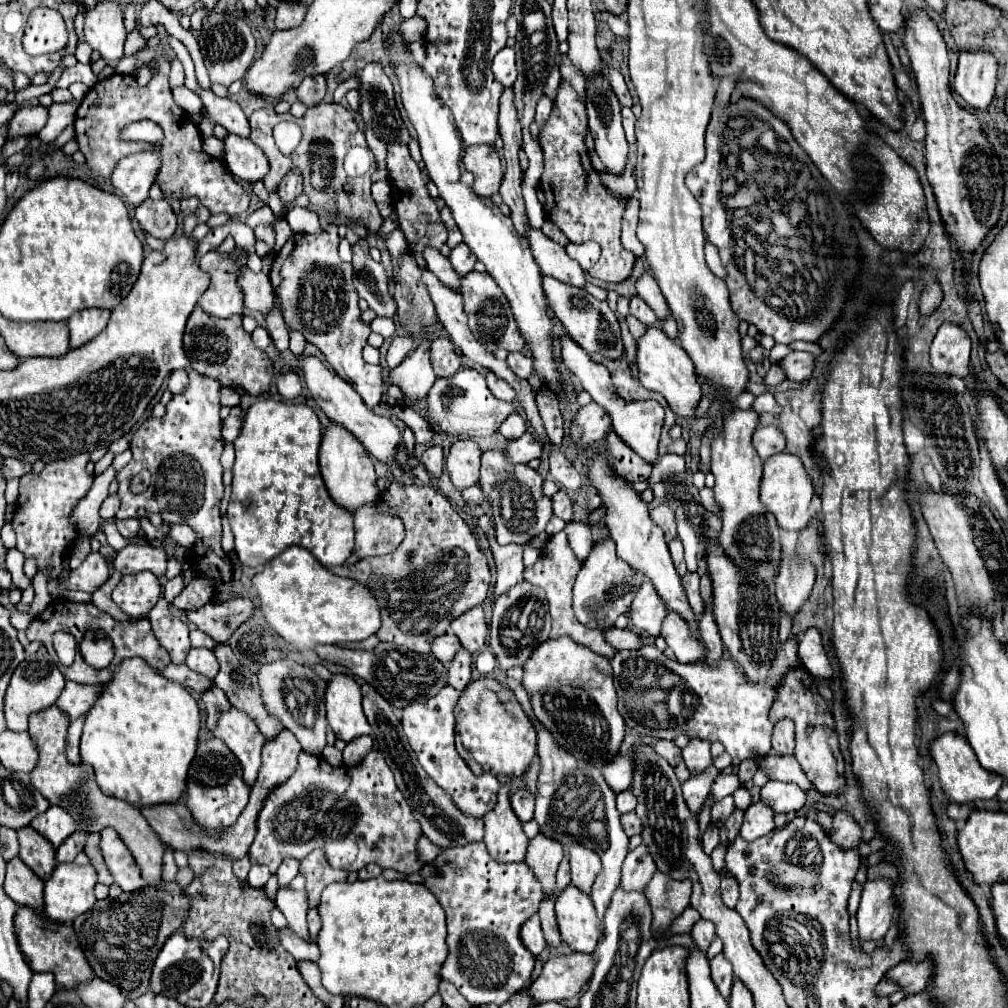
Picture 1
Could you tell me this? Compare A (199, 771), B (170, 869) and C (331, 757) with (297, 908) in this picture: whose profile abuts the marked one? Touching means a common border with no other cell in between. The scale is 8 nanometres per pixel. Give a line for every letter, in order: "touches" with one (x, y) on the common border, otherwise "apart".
A: apart
B: apart
C: apart

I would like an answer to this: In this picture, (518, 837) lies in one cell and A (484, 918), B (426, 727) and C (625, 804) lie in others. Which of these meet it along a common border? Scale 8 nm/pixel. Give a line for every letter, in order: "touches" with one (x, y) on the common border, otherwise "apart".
A: touches (497, 860)
B: touches (493, 802)
C: apart

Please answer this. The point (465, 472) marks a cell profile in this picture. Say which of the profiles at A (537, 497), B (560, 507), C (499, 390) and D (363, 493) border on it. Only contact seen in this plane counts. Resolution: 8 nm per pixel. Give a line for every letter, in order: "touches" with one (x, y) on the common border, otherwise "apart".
A: touches (479, 468)
B: apart
C: apart
D: apart

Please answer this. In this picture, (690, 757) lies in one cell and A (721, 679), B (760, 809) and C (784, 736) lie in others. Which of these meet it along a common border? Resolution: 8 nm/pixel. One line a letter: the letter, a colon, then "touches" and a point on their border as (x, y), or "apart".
A: touches (701, 738)
B: apart
C: apart

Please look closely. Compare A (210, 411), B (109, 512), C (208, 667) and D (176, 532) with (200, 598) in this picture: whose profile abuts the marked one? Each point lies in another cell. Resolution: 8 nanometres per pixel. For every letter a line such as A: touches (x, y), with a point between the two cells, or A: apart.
A: touches (211, 584)
B: apart
C: apart
D: apart

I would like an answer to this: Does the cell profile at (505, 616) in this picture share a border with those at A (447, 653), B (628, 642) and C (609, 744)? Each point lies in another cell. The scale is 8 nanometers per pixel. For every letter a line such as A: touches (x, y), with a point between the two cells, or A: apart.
A: apart
B: apart
C: touches (532, 651)

